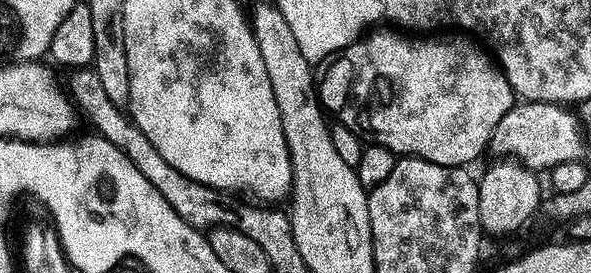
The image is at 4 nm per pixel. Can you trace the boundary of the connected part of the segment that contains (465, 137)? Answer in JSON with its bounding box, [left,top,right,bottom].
[340,34,515,167]

